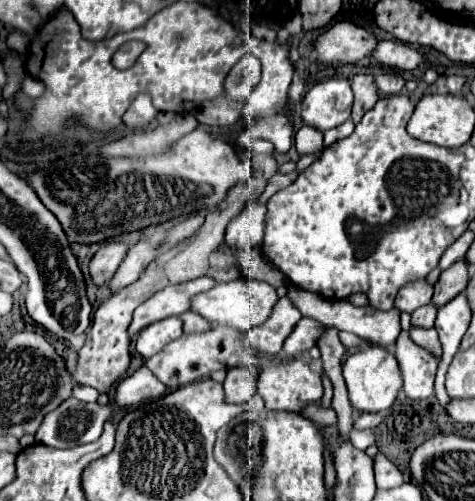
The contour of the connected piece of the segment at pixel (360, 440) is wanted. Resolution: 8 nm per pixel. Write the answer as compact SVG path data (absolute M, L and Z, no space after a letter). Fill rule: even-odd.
M367 430L367 432L351 432L349 434L349 440L351 440L351 444L355 448L367 450L369 446L375 444L375 434L373 434L373 430Z

